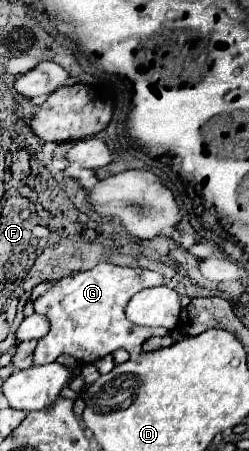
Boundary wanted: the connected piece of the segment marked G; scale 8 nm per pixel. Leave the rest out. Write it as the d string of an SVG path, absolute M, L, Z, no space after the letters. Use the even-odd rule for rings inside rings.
M100 263L84 273L74 273L54 283L54 287L34 301L34 311L50 319L50 331L38 341L34 351L34 363L46 365L56 361L58 355L72 355L80 363L94 363L116 349L126 349L130 357L140 355L140 347L150 337L166 337L170 331L164 327L140 327L126 319L126 303L132 295L146 287L162 285L164 277L156 271L118 267Z

